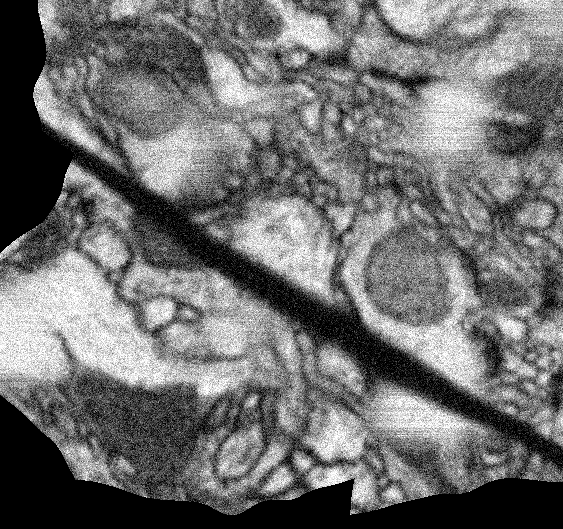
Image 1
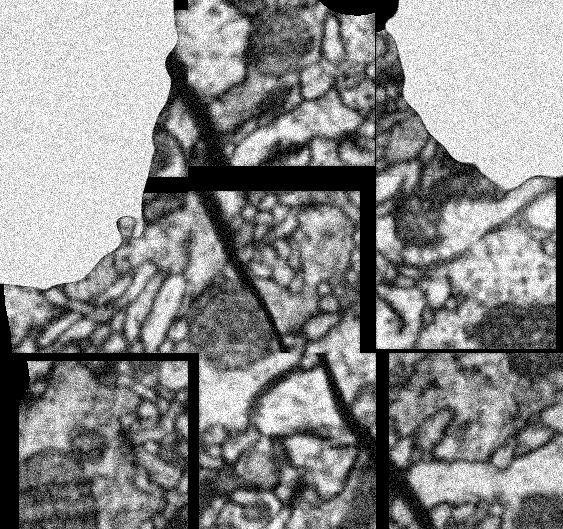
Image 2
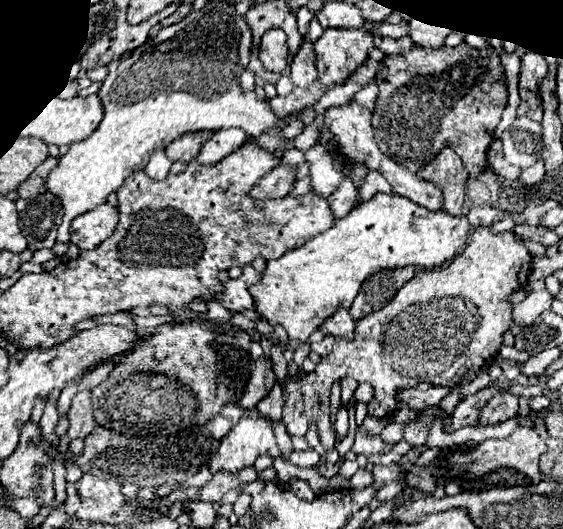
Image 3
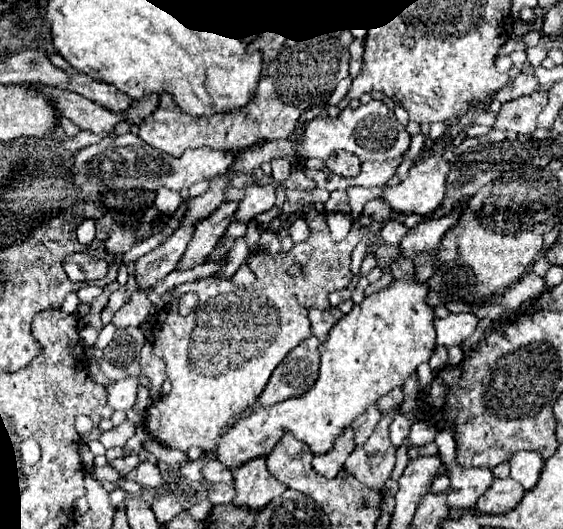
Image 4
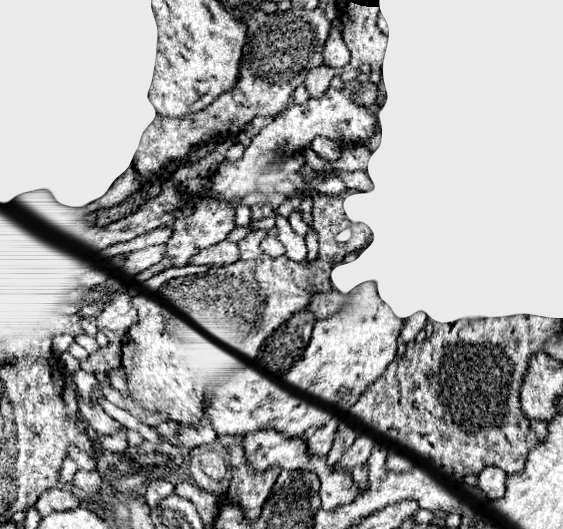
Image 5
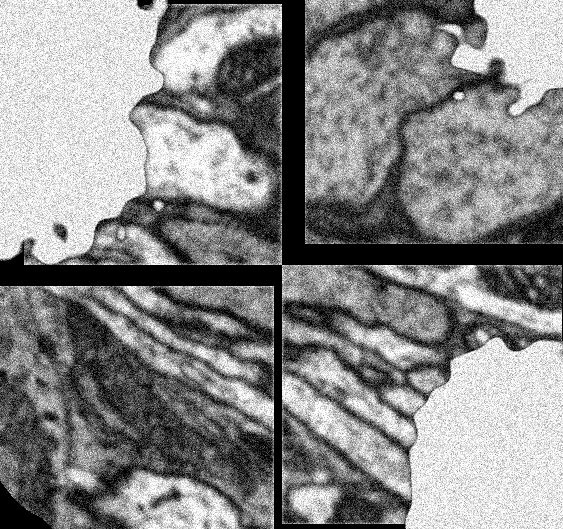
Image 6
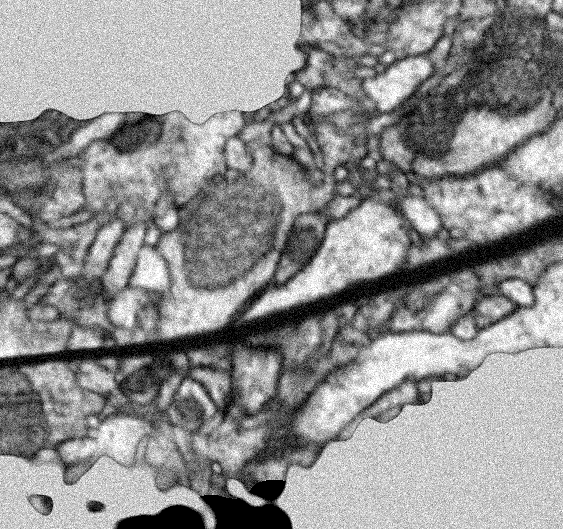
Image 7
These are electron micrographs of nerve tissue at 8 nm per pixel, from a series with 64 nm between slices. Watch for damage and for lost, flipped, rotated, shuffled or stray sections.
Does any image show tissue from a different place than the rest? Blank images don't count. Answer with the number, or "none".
6

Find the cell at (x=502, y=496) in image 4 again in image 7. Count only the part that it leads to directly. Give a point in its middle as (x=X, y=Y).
(x=491, y=308)

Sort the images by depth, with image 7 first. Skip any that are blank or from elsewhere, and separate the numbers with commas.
7, 2, 5, 3, 1, 4

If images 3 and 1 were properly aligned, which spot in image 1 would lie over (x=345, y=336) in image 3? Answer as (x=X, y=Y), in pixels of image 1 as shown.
(x=347, y=208)

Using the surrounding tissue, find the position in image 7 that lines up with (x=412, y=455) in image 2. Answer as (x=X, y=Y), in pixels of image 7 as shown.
(x=371, y=325)

